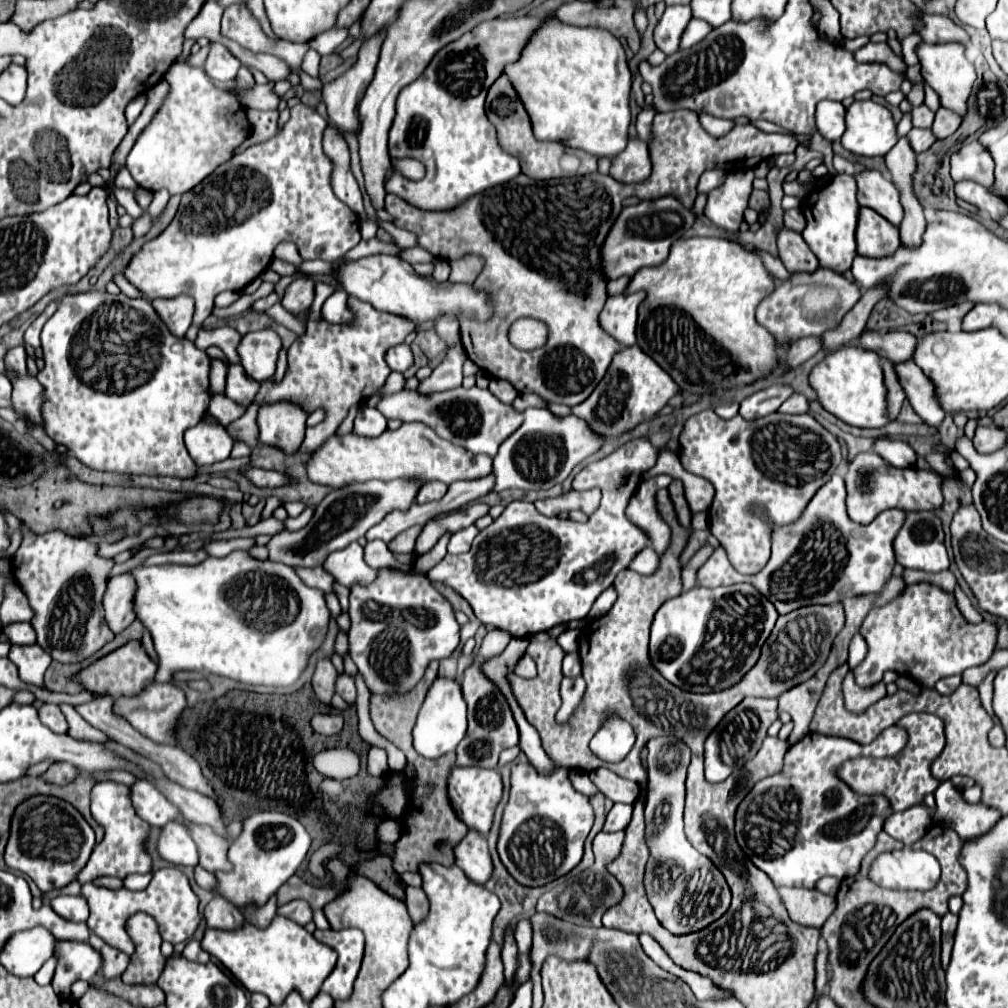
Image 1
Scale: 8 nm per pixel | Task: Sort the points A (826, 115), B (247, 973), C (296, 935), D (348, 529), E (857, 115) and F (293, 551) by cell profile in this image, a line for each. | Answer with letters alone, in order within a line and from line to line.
A
B C
D F
E

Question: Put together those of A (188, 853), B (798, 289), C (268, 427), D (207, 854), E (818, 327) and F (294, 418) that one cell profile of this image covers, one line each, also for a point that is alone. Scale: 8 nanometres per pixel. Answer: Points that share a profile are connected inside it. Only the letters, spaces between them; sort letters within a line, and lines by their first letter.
A
B E
C F
D

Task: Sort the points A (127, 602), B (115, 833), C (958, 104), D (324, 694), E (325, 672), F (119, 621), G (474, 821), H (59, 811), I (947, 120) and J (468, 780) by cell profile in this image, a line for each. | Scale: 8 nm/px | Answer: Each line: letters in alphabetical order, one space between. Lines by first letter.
A F
B
C
D E
G J
H
I

